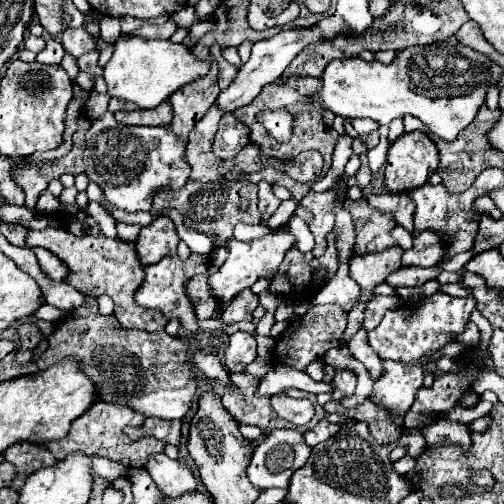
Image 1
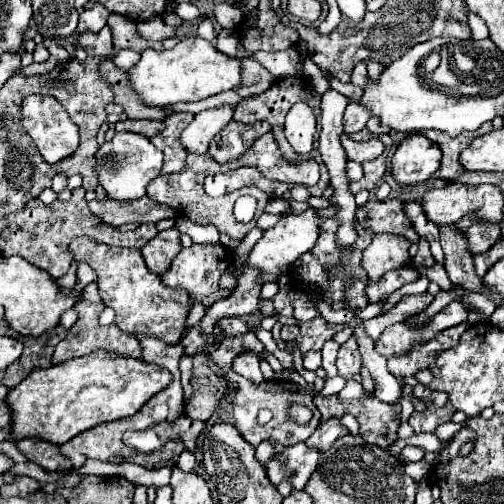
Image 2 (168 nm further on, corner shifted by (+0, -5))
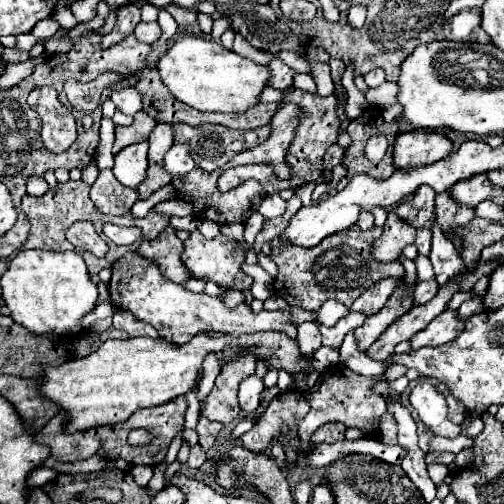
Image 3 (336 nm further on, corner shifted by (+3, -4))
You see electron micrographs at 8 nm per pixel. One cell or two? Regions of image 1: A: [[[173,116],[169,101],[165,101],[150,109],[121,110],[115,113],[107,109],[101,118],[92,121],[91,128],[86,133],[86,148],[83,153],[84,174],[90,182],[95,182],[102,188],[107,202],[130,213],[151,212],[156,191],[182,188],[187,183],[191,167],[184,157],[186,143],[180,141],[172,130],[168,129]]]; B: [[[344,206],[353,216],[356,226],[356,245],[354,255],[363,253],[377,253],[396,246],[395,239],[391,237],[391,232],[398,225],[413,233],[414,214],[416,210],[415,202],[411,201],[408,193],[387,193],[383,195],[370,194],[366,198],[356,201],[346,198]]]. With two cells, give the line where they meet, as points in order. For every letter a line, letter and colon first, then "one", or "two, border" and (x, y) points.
A: two, border (114, 113), (113, 116), (120, 123), (167, 127)
B: two, border (366, 198), (367, 202), (377, 210), (387, 211), (398, 224)

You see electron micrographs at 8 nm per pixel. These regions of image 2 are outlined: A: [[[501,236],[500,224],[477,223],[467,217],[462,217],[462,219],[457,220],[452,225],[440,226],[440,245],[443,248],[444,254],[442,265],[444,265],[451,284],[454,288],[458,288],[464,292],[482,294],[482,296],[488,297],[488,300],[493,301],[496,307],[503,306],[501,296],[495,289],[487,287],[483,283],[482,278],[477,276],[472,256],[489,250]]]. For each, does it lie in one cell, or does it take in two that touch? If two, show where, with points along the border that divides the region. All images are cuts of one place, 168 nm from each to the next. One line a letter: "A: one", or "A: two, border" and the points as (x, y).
A: two, border (450, 225), (462, 235), (467, 249), (472, 255)

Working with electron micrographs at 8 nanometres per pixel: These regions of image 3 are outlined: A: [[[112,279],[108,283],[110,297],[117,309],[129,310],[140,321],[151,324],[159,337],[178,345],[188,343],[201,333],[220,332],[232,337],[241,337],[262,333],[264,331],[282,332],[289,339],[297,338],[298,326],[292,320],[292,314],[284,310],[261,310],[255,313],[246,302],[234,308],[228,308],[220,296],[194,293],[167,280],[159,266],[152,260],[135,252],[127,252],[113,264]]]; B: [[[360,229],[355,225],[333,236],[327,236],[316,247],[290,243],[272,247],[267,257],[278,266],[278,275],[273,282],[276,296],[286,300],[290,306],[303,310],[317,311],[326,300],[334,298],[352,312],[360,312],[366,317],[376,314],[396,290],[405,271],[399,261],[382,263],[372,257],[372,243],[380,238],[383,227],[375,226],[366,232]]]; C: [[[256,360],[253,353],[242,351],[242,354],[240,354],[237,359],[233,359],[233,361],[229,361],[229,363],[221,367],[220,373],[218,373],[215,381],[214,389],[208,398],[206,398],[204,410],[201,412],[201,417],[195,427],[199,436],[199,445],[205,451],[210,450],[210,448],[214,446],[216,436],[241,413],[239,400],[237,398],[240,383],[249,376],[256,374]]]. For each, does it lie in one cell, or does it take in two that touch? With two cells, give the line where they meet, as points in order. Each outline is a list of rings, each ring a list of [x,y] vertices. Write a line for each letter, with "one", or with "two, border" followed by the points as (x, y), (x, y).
A: one
B: two, border (398, 279), (392, 277), (380, 279), (368, 287), (349, 308)
C: two, border (201, 416), (205, 415), (226, 426)

